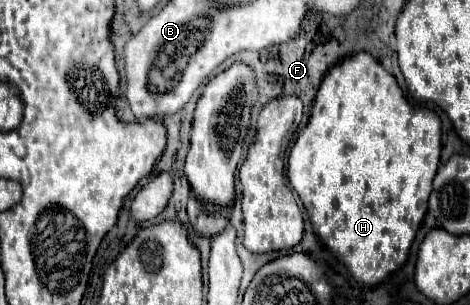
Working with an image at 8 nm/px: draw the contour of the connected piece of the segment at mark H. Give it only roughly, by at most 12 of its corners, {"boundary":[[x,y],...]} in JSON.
{"boundary":[[361,51],[287,177],[357,281],[409,255],[441,119]]}

